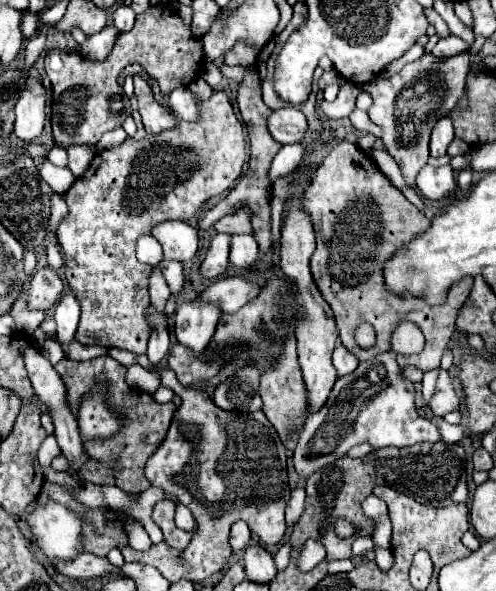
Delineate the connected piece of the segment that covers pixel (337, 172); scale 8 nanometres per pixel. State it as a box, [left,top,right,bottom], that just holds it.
[301,140,473,372]

